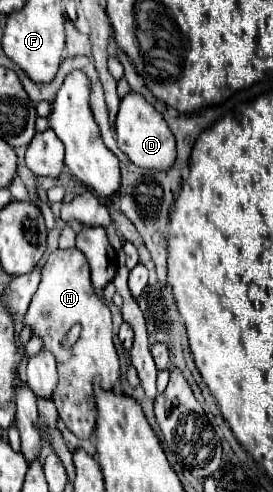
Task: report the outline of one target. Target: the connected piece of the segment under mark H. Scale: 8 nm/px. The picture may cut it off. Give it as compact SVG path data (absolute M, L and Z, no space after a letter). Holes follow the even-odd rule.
M77 247L57 249L47 257L39 289L35 291L25 315L25 325L31 327L31 331L43 341L43 349L51 351L57 359L59 385L53 399L61 421L79 439L89 437L95 429L93 379L99 375L101 385L105 389L113 389L119 379L119 359L113 345L111 313L97 297L89 279L89 263L85 263L85 255L81 255ZM75 323L81 325L81 337L71 351L63 351L61 339Z

